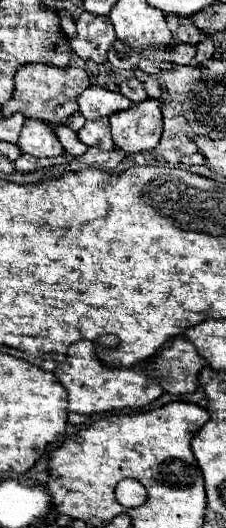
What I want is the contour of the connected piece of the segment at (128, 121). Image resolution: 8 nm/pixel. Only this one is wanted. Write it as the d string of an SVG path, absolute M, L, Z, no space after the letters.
M148 98L132 104L128 110L114 112L110 128L116 148L122 148L126 154L154 150L162 136L160 100Z

